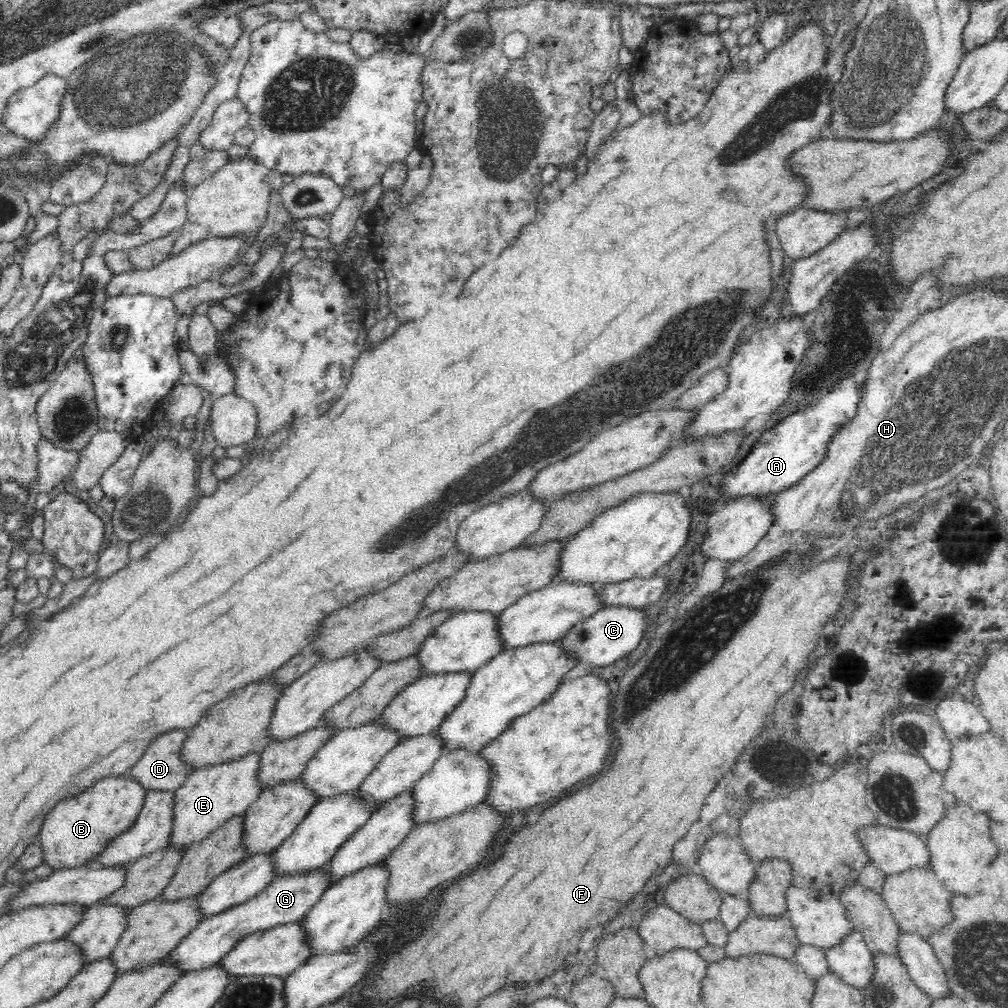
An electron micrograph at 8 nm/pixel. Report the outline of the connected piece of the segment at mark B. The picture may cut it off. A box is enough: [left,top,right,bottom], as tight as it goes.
[38,778,146,870]

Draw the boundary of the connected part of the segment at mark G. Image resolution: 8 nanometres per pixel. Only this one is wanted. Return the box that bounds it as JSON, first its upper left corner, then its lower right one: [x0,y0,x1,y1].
[167,867,328,975]

